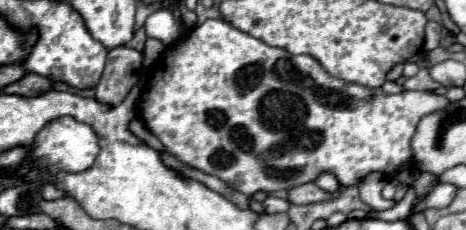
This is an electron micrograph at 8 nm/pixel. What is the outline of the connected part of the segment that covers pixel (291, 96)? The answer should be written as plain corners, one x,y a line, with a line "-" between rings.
208,19
202,25
190,29
174,45
166,47
162,57
152,65
152,79
148,83
146,93
142,95
142,103
140,103
140,119
144,121
148,131
162,141
162,145
168,153
176,155
180,161
184,161
186,165
190,165
194,169
200,169
208,175
220,177
228,187
232,187
236,191
240,191
244,195
252,195
256,191
264,191
264,193
288,191
292,187
316,181
318,175
322,175
322,173
332,173
340,185
356,185
358,181
362,181
366,175
370,175
374,171
378,171
378,173
386,175
386,179
390,179
400,169
412,169
410,141
414,137
418,121
430,113
446,109
448,105
450,105
450,101
444,95
438,95
434,91
402,91
398,95
388,95
380,87
370,89
370,87
362,87
356,83
346,85
346,81
328,75
322,69
322,65
310,55
292,55
284,49
270,47
264,41
242,33
240,29
224,23
222,19

